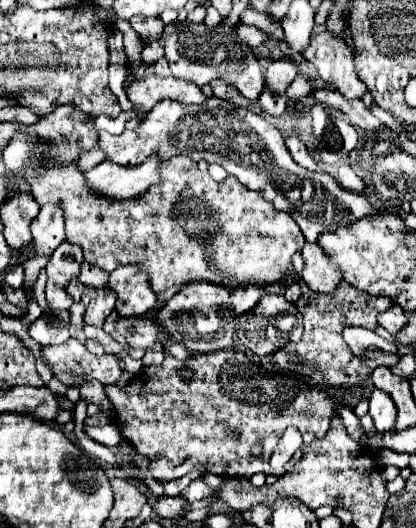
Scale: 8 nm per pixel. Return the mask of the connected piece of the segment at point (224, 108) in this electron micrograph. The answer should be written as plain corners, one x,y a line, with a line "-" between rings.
211,96
205,104
197,104
197,106
195,104
179,104
175,100
163,100
149,112
149,116
137,126
137,130
125,130
119,136
113,136
109,132
99,132
99,148
103,148
103,152
107,154
107,158
111,162
121,164
121,166
139,166
153,152
161,154
163,160
169,160
173,156
187,156
195,162
205,160
205,162
215,162
215,164
229,164
229,174
237,176
251,190
261,192
263,198
273,202
277,210
293,212
293,216
295,216
293,220
299,224
307,242
317,242
317,236
321,232
333,232
333,228
353,224
355,220
377,212
363,194
345,190
343,186
337,184
337,180
333,176
321,174
321,172
309,172
309,170
301,168
291,158
281,132
269,120
265,120
263,116
259,116
247,108
239,108
231,102
215,98
215,96

